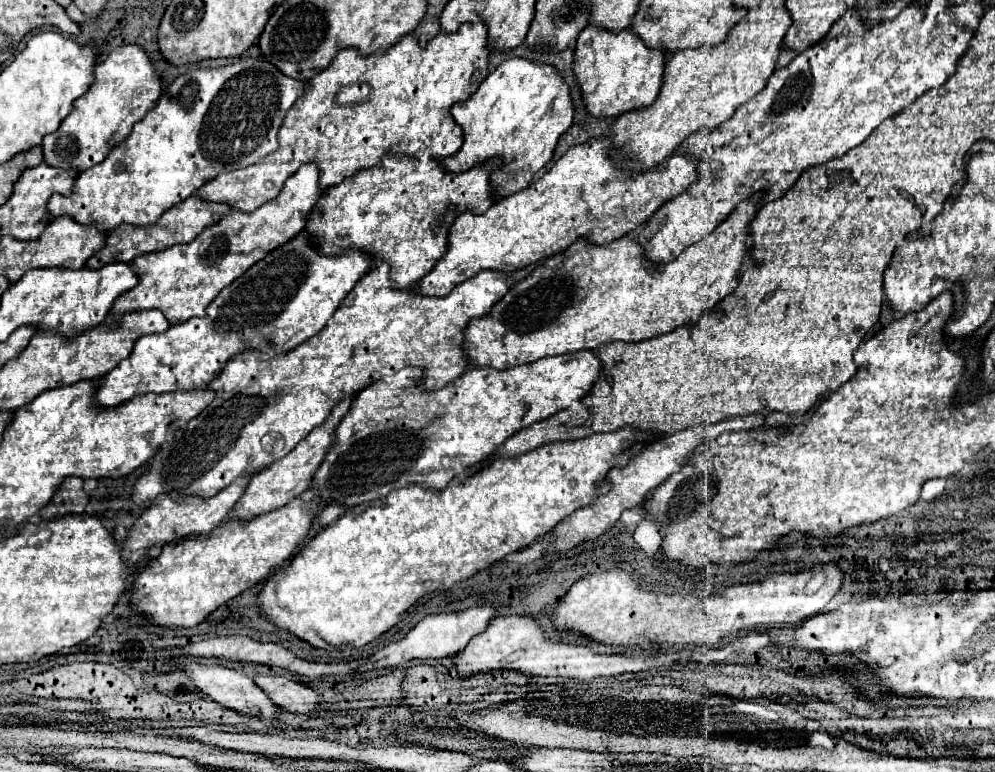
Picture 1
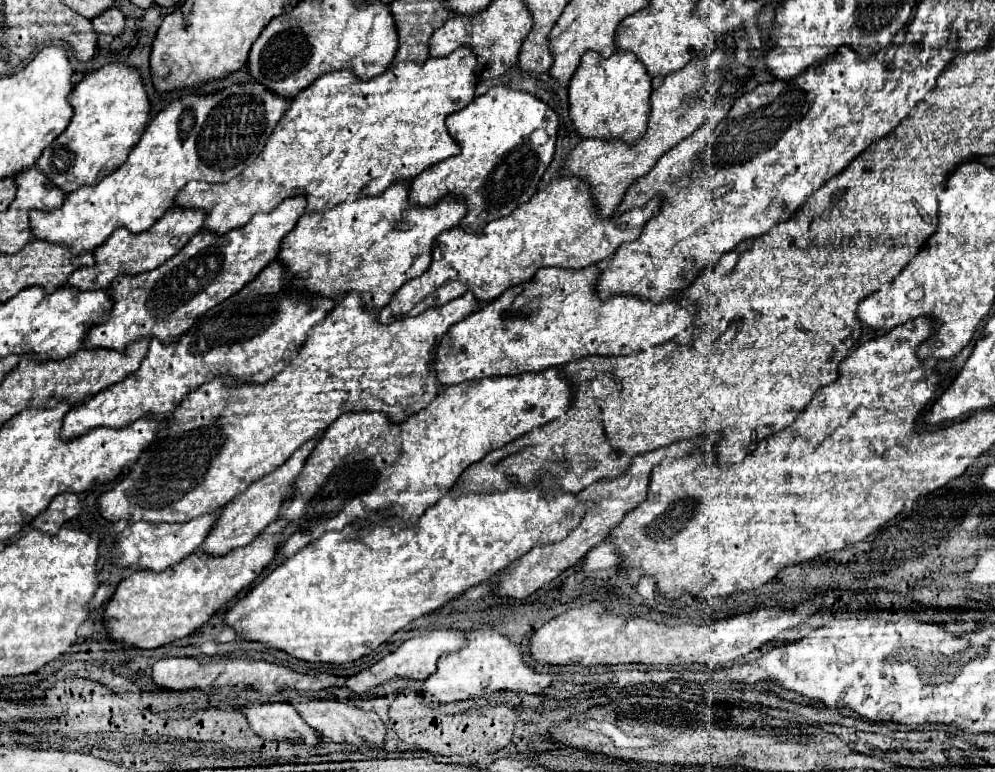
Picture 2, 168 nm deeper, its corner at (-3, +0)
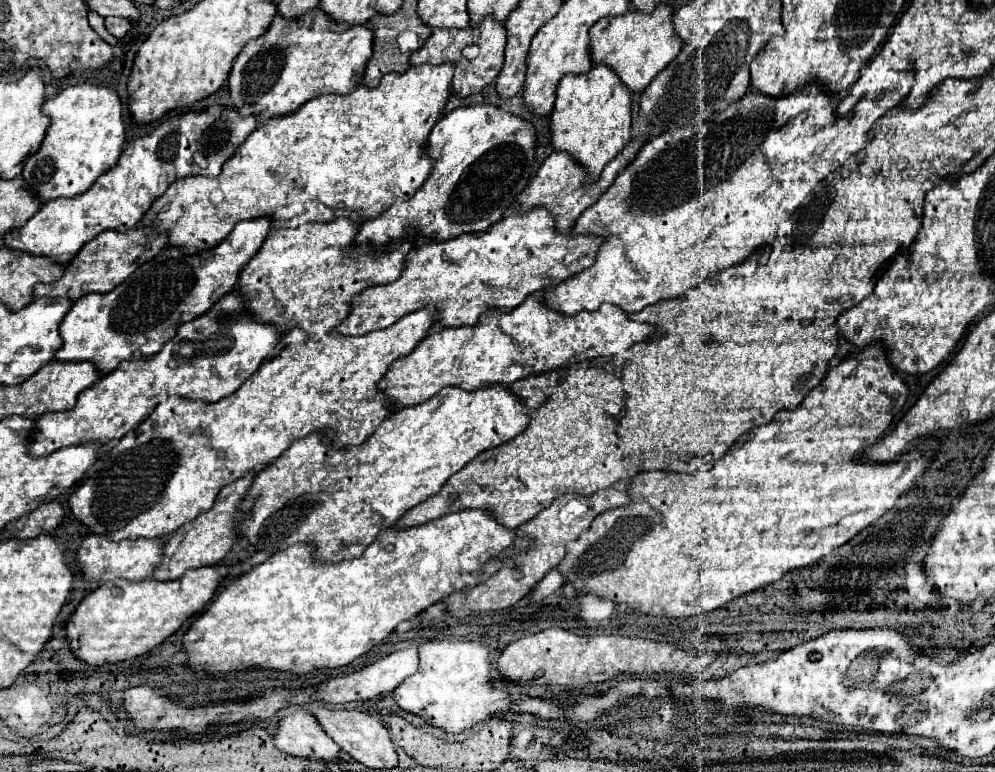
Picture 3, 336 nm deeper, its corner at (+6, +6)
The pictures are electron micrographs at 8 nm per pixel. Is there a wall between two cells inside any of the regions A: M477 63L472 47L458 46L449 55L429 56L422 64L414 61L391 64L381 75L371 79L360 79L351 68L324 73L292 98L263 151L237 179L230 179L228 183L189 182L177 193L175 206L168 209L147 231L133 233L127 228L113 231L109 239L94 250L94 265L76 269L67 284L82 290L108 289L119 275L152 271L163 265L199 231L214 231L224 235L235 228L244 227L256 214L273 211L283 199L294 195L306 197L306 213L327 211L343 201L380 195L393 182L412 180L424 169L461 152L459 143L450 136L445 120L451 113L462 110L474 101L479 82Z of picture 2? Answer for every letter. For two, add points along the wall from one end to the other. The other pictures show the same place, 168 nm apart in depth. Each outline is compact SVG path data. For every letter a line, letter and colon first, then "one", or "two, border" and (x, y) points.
A: two, border (175, 206), (201, 208), (206, 213), (202, 229)

